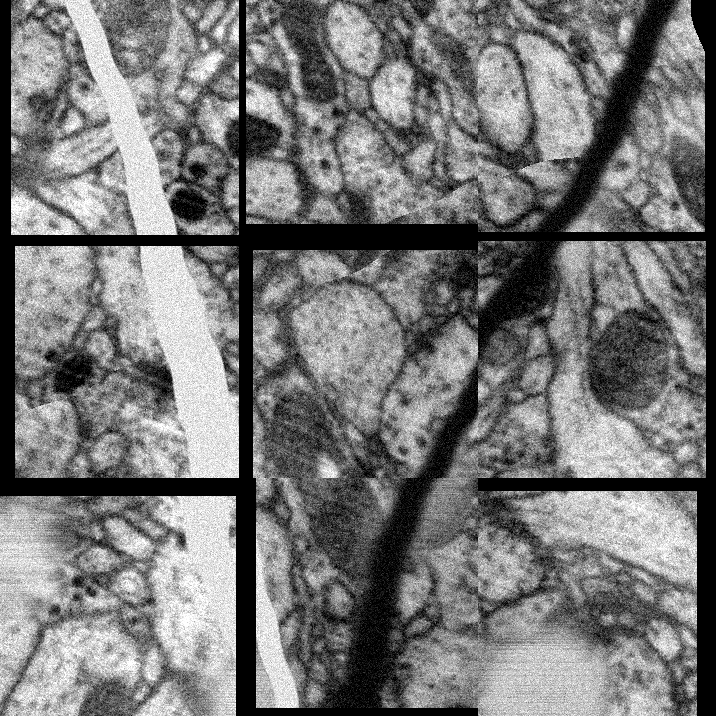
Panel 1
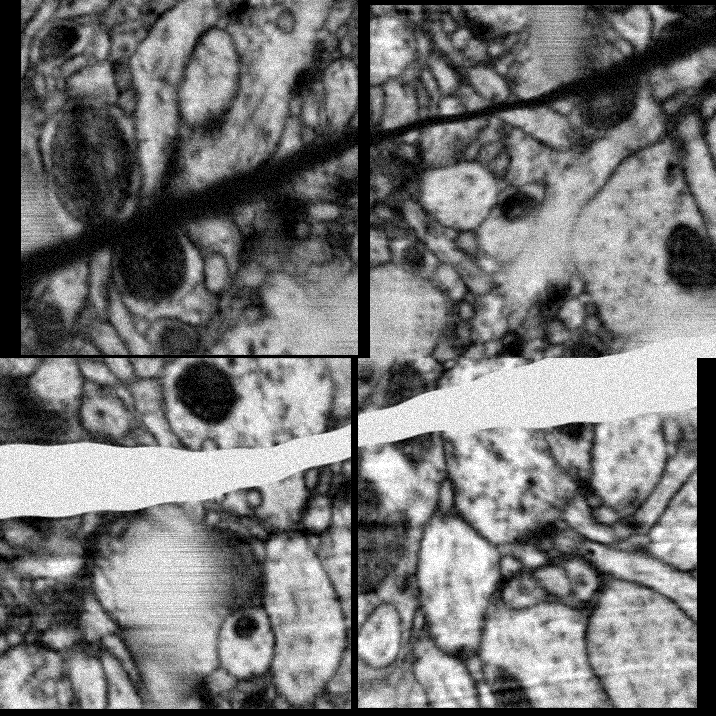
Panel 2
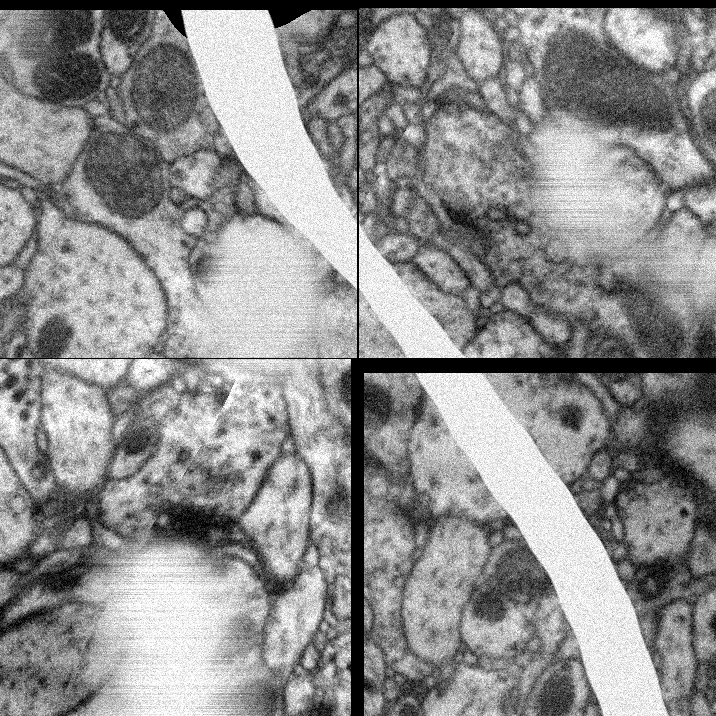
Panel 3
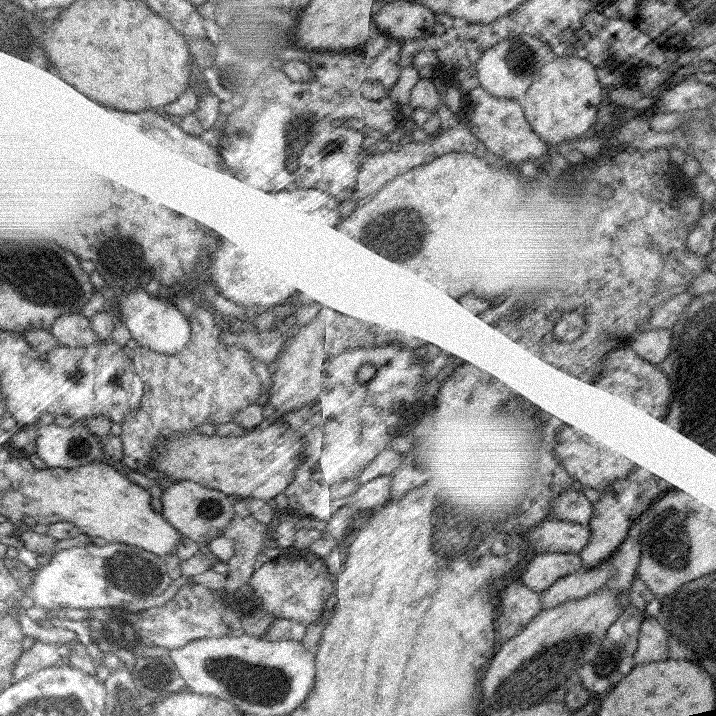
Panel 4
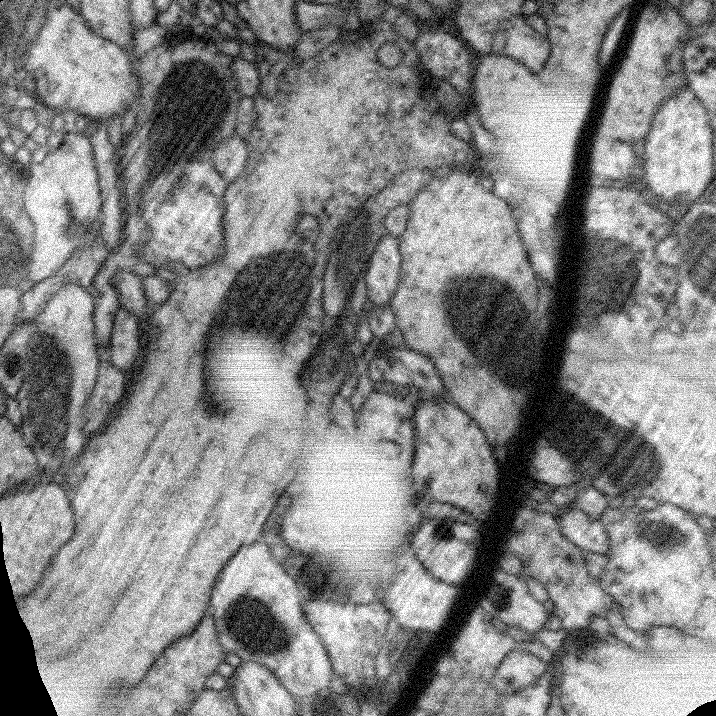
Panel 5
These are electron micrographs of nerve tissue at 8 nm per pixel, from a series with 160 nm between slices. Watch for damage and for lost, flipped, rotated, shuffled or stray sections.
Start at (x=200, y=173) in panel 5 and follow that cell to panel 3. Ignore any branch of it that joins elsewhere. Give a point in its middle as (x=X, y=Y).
(x=624, y=192)

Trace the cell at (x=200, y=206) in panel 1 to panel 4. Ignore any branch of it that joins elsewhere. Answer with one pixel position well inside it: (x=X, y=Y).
(x=507, y=70)

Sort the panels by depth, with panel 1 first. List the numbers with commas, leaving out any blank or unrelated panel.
1, 2, 3, 4, 5

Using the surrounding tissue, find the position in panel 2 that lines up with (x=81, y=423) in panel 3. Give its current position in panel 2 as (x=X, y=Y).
(x=634, y=426)

